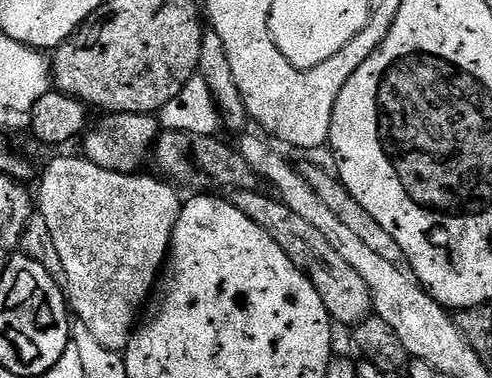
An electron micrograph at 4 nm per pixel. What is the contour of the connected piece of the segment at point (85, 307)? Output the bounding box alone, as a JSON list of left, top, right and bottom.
[37,155,180,353]

